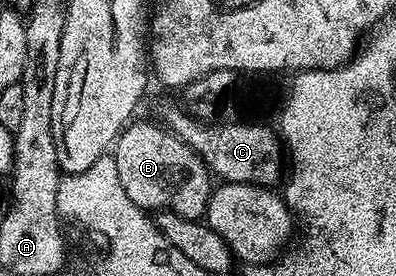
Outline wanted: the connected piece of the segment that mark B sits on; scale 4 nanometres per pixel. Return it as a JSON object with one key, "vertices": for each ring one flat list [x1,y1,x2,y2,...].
{"vertices":[[135,119,122,129,112,145,114,172,120,174,124,194,132,198,135,209,147,208,150,214,171,212,180,218,202,220,212,191,212,173,202,157,189,148,179,136,161,123,149,124]]}

